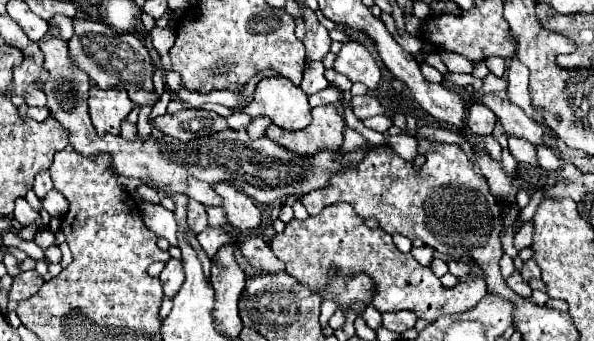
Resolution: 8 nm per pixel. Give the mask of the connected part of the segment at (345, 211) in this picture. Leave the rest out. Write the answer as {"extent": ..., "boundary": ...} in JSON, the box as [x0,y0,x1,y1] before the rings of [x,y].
{"extent":[271,202,487,322],"boundary":[[[345,202],[325,208],[325,212],[317,216],[315,224],[313,216],[307,220],[293,218],[289,224],[285,224],[281,234],[275,234],[271,240],[271,250],[285,264],[285,272],[297,278],[301,284],[309,286],[311,292],[317,292],[317,284],[325,280],[325,268],[329,268],[329,264],[337,264],[337,268],[345,268],[345,272],[365,272],[373,276],[373,280],[377,280],[377,296],[373,298],[373,306],[381,314],[411,310],[419,318],[431,322],[443,314],[465,312],[487,294],[483,276],[469,276],[455,288],[443,288],[431,268],[415,262],[411,254],[403,254],[393,244],[393,238],[381,228],[367,228],[353,206]]]}

